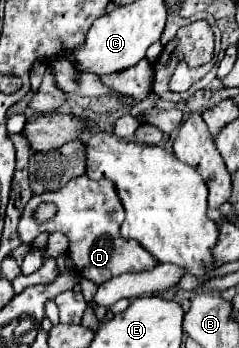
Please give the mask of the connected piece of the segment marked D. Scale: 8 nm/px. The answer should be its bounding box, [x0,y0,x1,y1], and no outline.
[17,175,157,285]

